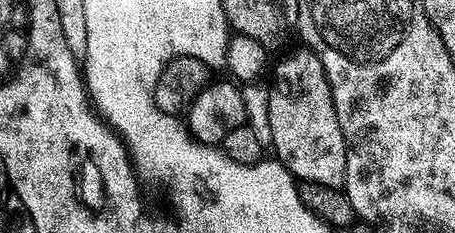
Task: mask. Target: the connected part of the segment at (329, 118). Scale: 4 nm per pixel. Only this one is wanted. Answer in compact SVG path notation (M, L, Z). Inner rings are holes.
M305 47L299 49L277 65L274 81L270 83L271 148L275 151L275 158L293 174L295 180L341 188L347 171L346 140L336 119L327 73L314 52Z

